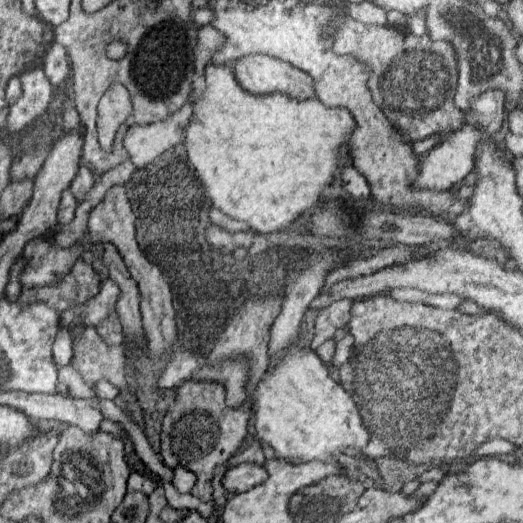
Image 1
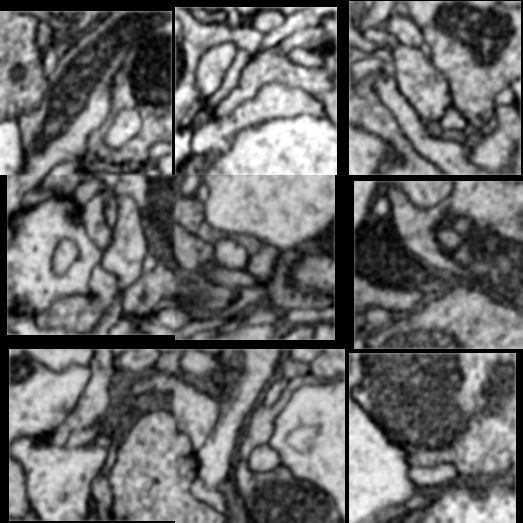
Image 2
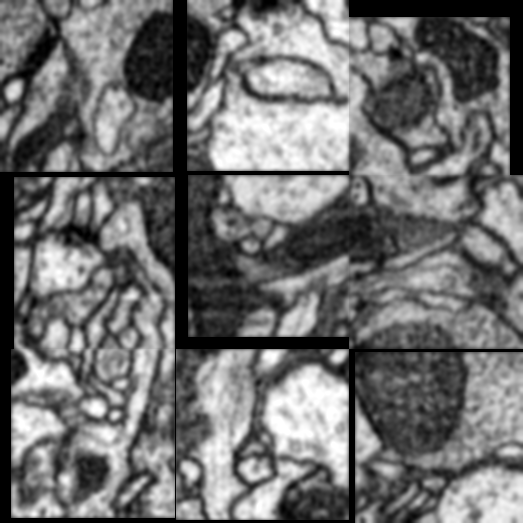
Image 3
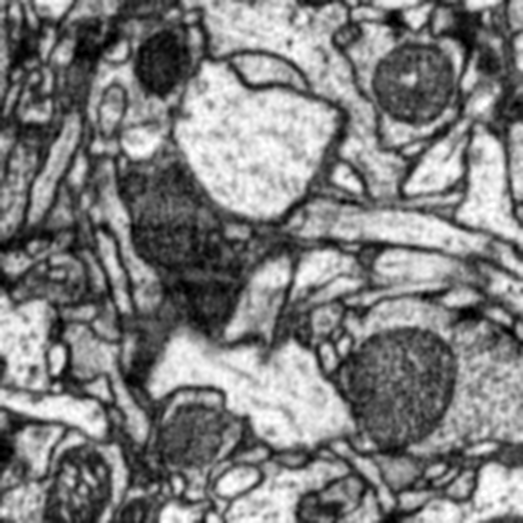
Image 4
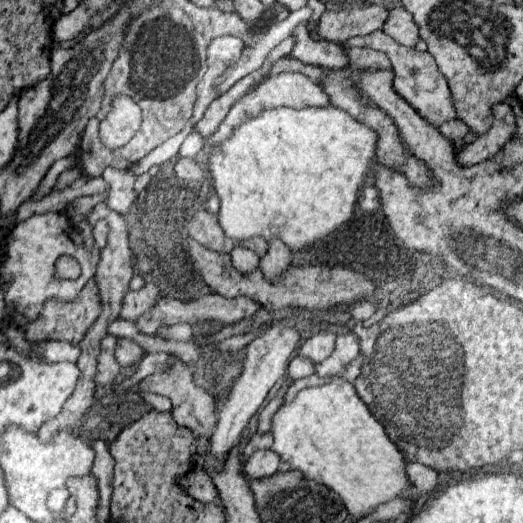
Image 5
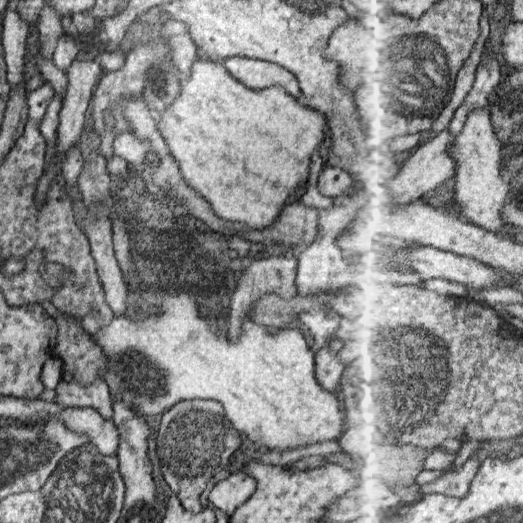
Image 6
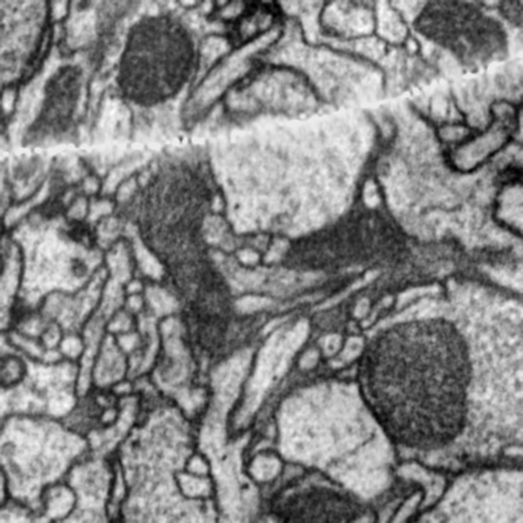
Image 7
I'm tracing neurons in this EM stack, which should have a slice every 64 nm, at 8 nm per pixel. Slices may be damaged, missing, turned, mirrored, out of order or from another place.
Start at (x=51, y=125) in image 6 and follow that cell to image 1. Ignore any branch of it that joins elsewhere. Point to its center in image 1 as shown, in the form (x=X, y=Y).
(x=37, y=92)

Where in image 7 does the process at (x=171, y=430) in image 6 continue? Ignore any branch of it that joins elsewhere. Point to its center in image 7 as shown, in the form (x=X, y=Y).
(x=239, y=498)

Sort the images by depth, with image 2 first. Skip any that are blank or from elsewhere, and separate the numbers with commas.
2, 5, 7, 3, 1, 4, 6

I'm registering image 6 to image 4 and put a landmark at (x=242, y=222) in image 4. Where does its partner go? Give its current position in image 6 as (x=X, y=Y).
(x=242, y=230)

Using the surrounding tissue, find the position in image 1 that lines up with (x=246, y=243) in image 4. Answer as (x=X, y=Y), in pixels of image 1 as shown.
(x=246, y=243)

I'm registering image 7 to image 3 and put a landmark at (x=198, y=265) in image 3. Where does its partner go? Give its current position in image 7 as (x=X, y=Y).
(x=192, y=276)

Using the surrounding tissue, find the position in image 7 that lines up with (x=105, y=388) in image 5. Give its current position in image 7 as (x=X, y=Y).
(x=112, y=387)

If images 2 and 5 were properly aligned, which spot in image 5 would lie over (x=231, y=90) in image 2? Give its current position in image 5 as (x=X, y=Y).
(x=243, y=84)

